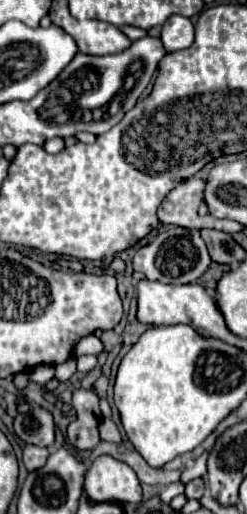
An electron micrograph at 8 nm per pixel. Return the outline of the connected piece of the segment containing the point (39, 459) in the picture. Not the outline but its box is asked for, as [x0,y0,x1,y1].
[22,445,50,473]

